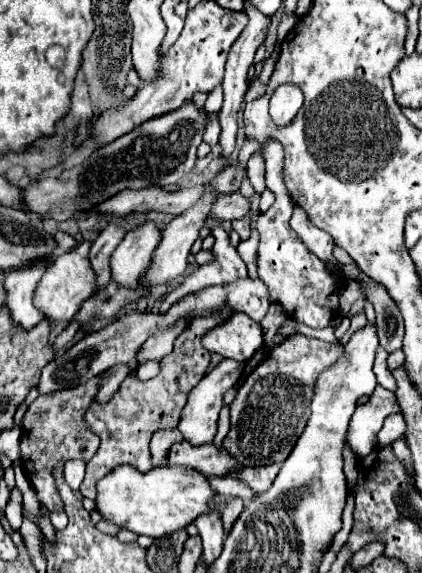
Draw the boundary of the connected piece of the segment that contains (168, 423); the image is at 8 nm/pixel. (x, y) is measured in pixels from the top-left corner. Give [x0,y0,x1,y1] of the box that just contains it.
[80,309,232,499]

